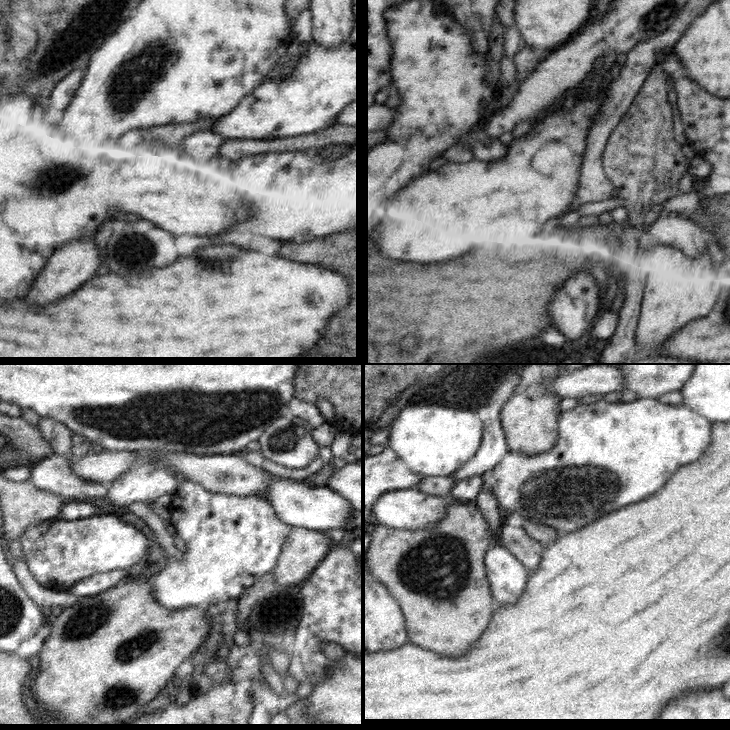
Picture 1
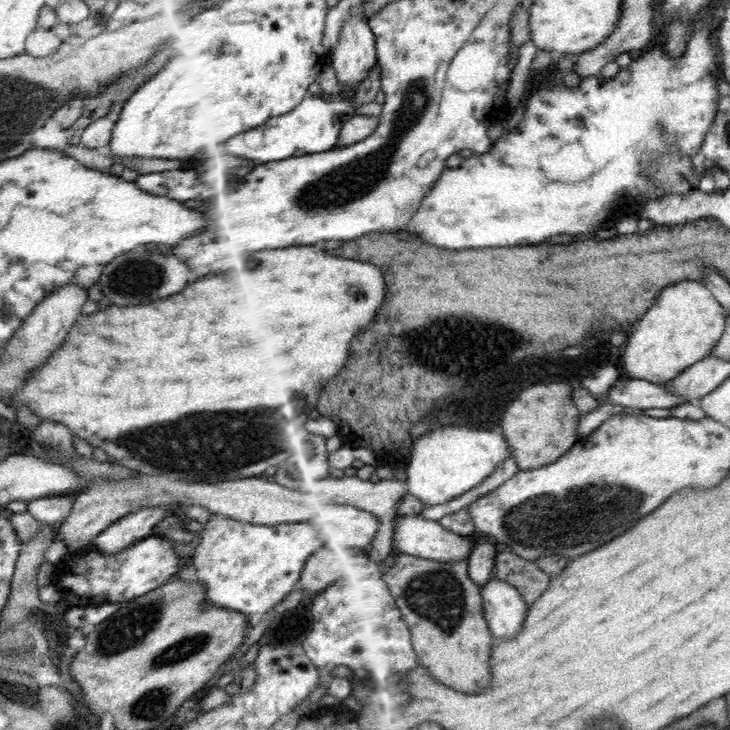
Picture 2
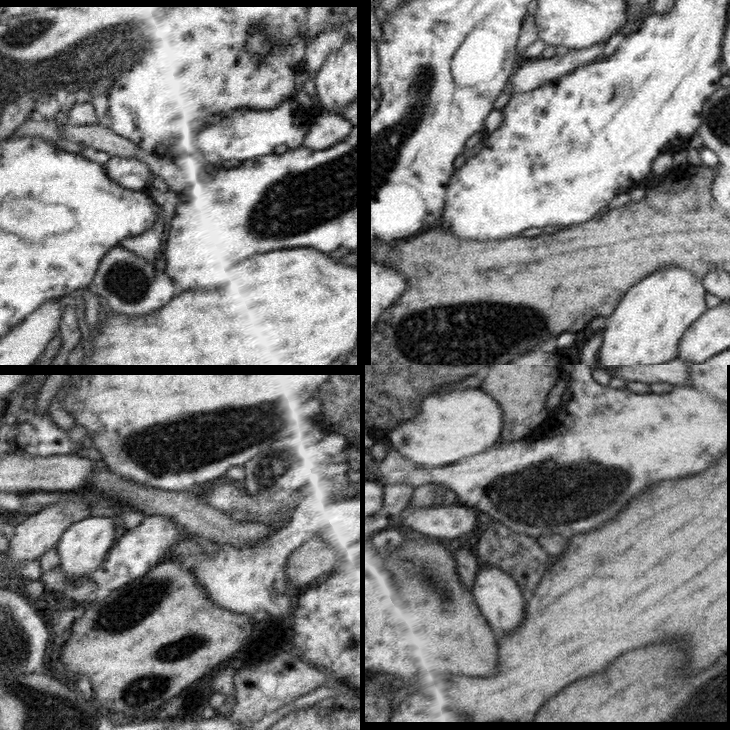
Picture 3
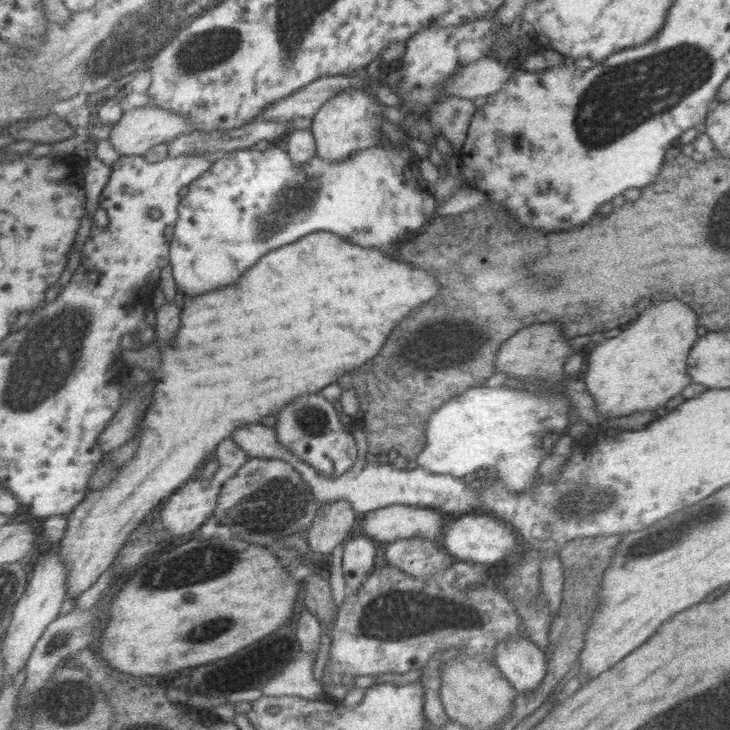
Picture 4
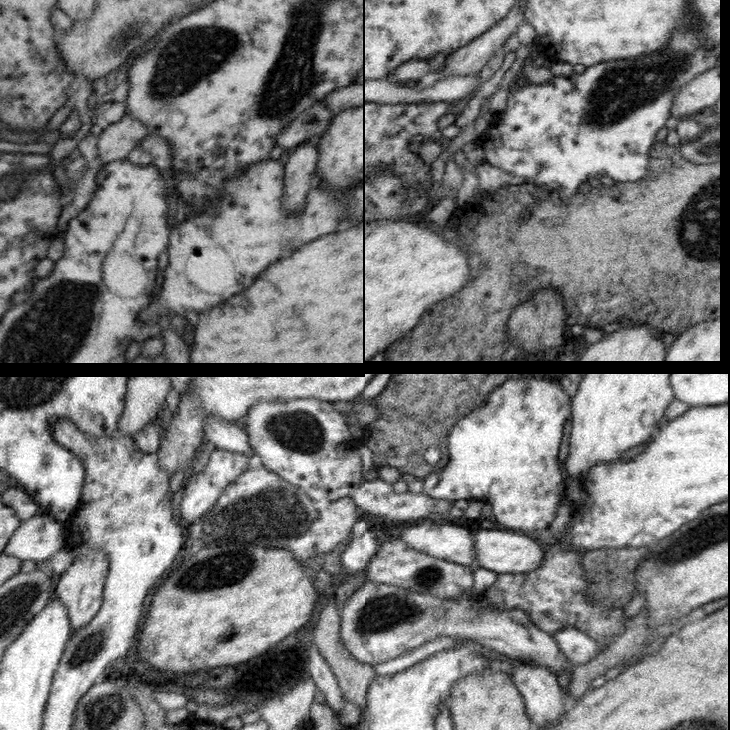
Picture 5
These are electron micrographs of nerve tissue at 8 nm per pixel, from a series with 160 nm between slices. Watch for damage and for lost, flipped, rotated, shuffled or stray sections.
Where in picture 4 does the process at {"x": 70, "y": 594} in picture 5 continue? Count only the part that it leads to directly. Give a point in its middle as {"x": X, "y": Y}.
{"x": 302, "y": 319}

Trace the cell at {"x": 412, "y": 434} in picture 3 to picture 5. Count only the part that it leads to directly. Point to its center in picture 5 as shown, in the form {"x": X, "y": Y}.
{"x": 508, "y": 456}

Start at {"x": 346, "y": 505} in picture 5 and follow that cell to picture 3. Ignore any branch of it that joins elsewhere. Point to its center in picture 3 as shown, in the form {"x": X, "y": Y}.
{"x": 305, "y": 568}

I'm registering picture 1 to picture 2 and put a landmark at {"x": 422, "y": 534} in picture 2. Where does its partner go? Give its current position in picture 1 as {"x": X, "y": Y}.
{"x": 421, "y": 508}

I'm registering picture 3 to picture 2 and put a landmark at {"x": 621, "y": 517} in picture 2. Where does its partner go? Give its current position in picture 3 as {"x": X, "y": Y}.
{"x": 601, "y": 495}

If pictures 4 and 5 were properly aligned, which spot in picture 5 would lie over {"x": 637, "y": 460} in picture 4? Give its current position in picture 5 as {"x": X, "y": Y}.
{"x": 620, "y": 484}

